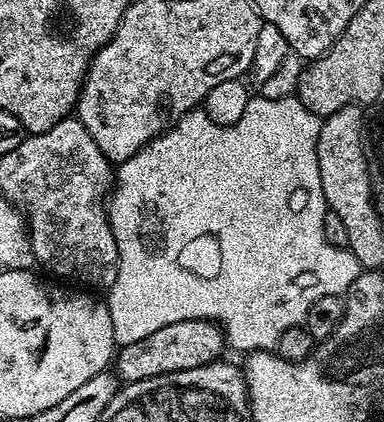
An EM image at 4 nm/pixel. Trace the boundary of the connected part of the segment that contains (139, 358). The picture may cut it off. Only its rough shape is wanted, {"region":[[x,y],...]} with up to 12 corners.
{"region":[[202,318],[179,320],[115,354],[122,383],[199,368],[227,350]]}

